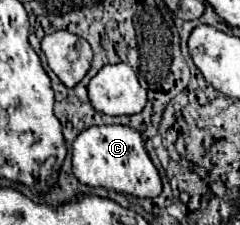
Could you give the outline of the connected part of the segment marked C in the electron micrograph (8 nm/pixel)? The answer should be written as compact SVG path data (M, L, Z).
M91 126L73 142L73 174L81 184L107 188L139 198L161 194L161 178L147 156L141 134L129 126Z

